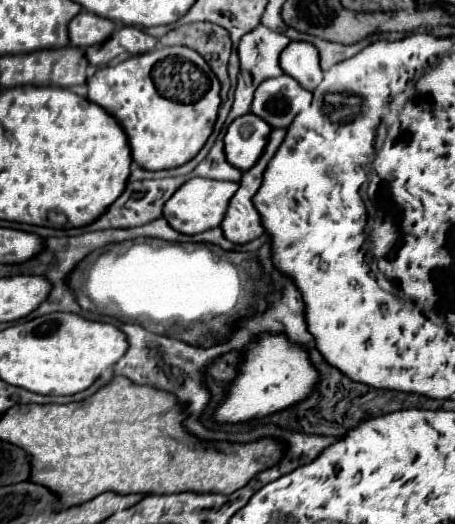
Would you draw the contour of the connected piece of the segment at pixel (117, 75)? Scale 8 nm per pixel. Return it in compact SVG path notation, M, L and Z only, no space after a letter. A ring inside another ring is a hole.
M170 46L162 50L152 50L142 56L132 56L116 66L98 68L86 82L88 100L102 106L110 116L114 116L128 136L132 150L132 160L144 170L166 170L176 168L192 160L204 142L208 140L220 106L220 82L210 70L208 62L194 50L186 46Z

